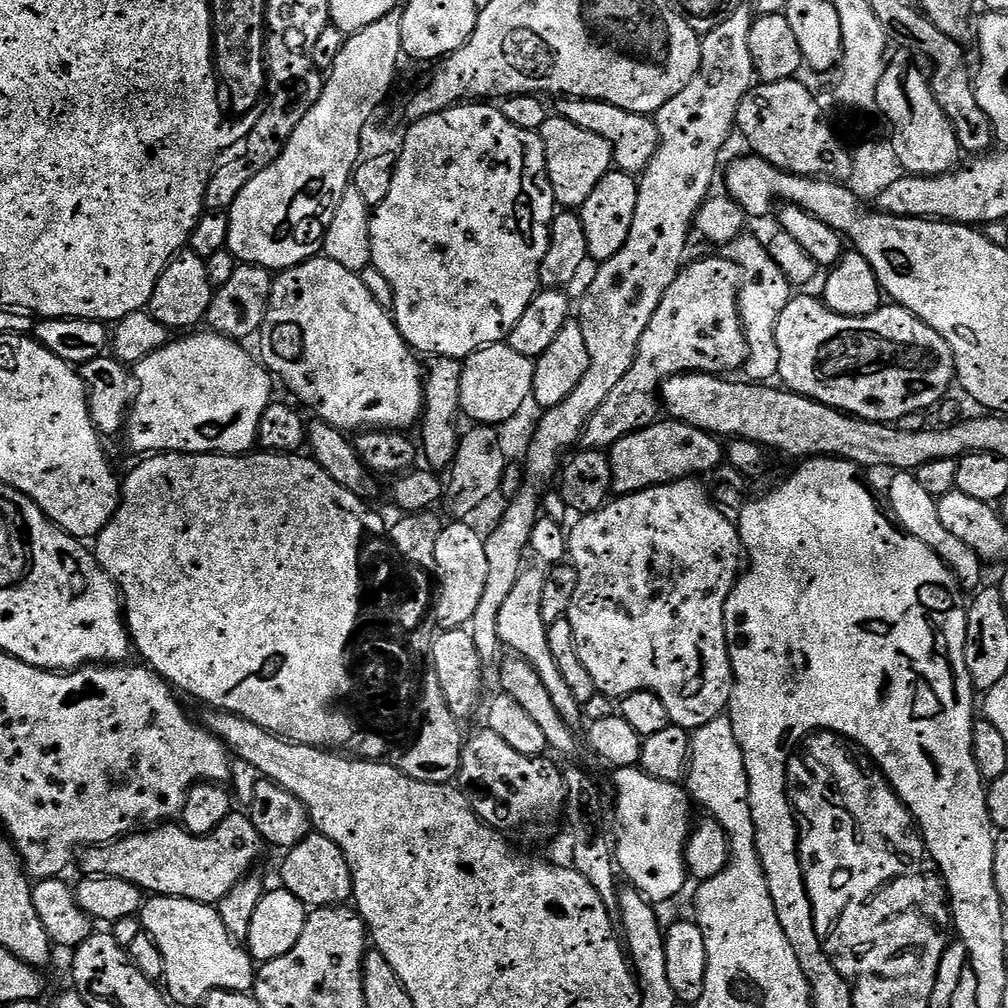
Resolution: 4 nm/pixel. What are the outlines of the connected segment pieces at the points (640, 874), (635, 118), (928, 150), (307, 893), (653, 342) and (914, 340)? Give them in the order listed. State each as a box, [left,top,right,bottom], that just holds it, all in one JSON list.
[[611,766,694,900],[558,98,660,174],[877,49,962,176],[279,831,353,909],[582,254,748,450],[778,295,956,424]]

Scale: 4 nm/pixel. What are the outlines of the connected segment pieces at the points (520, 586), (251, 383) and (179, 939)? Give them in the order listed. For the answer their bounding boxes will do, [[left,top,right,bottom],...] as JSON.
[[498,567,582,726],[126,331,274,456],[138,895,257,1005]]

